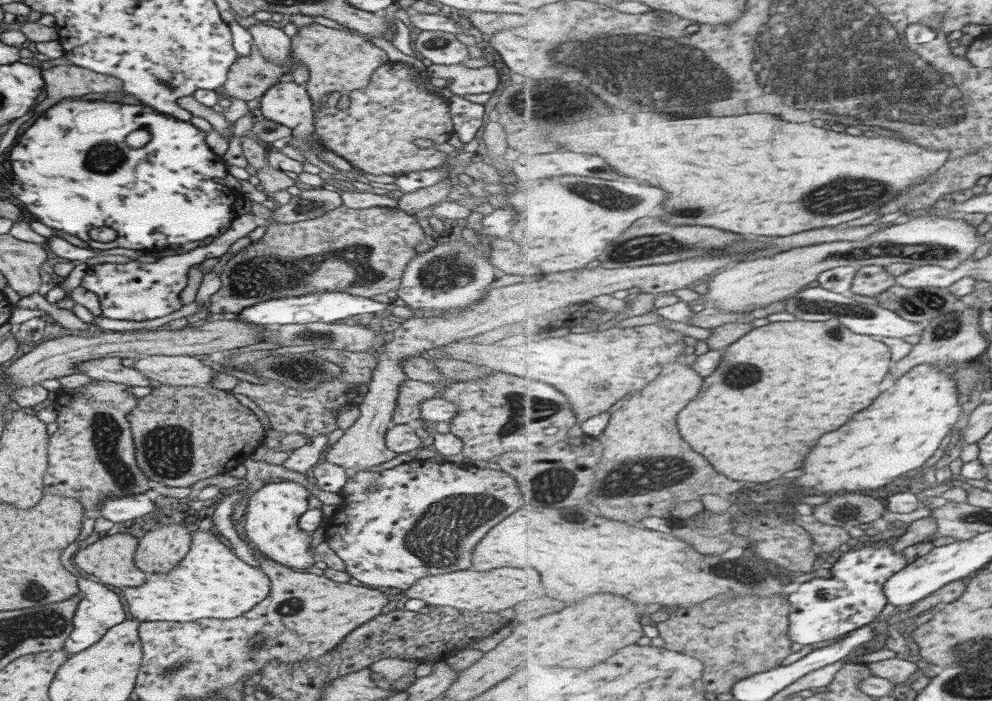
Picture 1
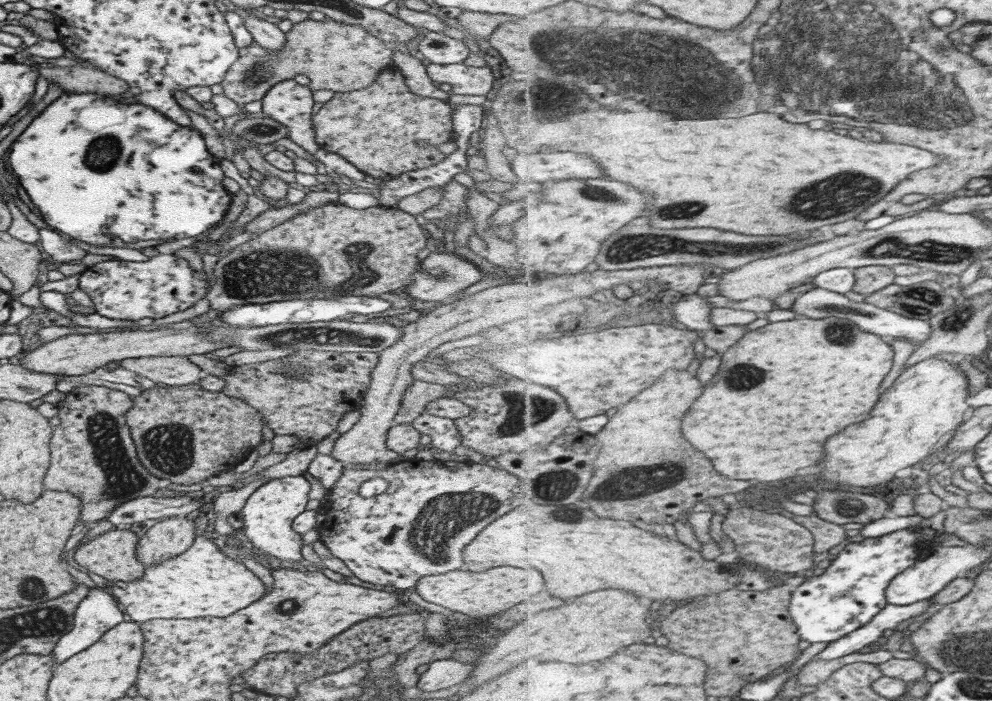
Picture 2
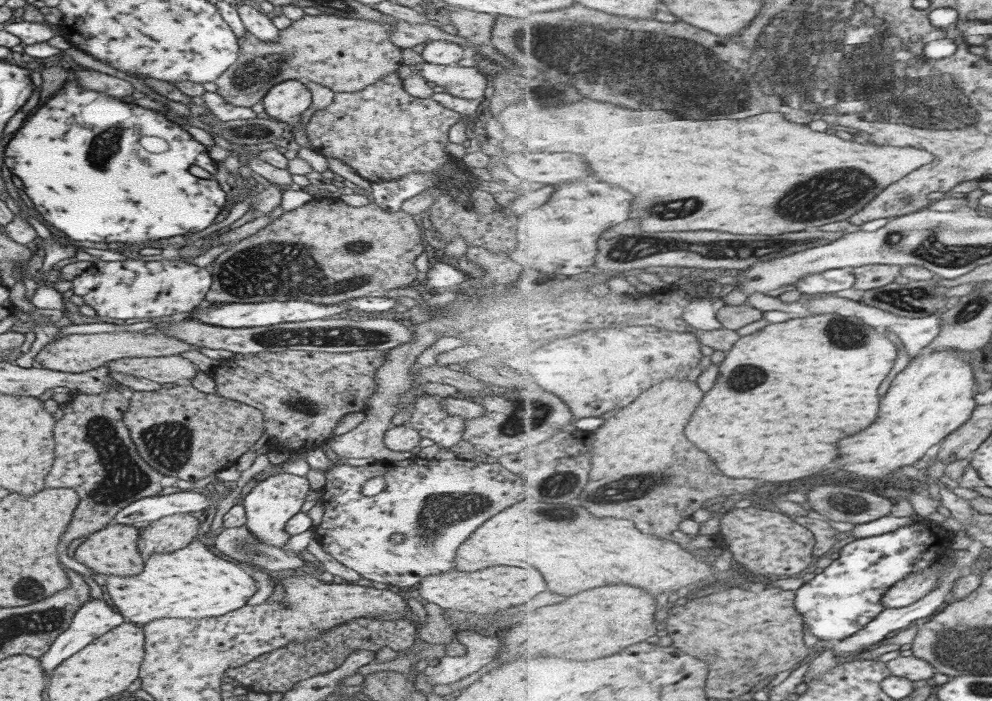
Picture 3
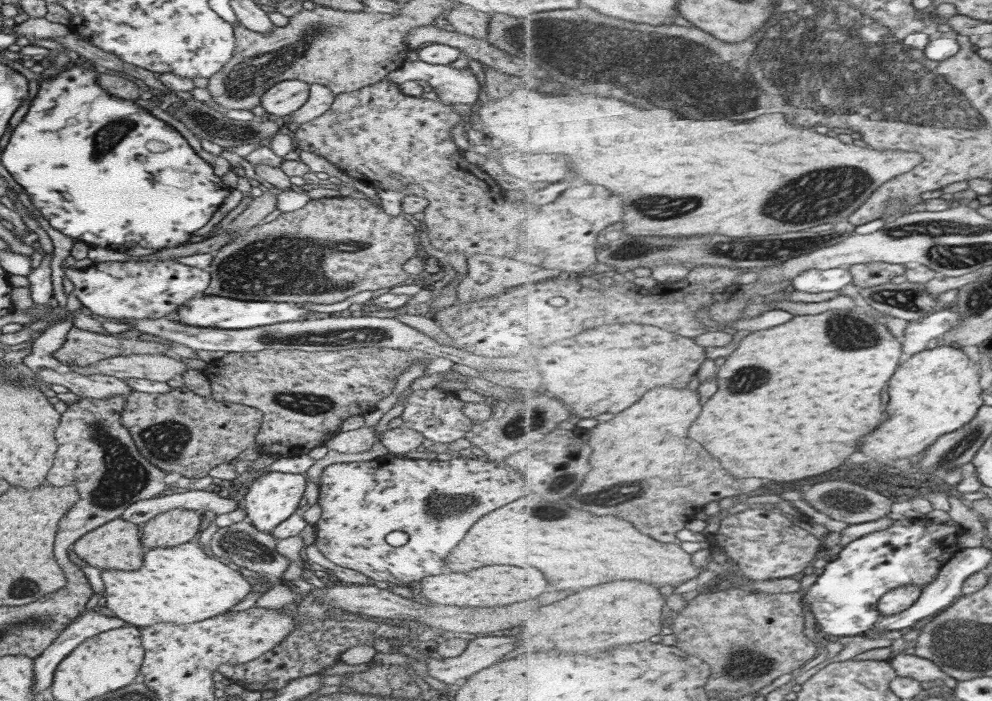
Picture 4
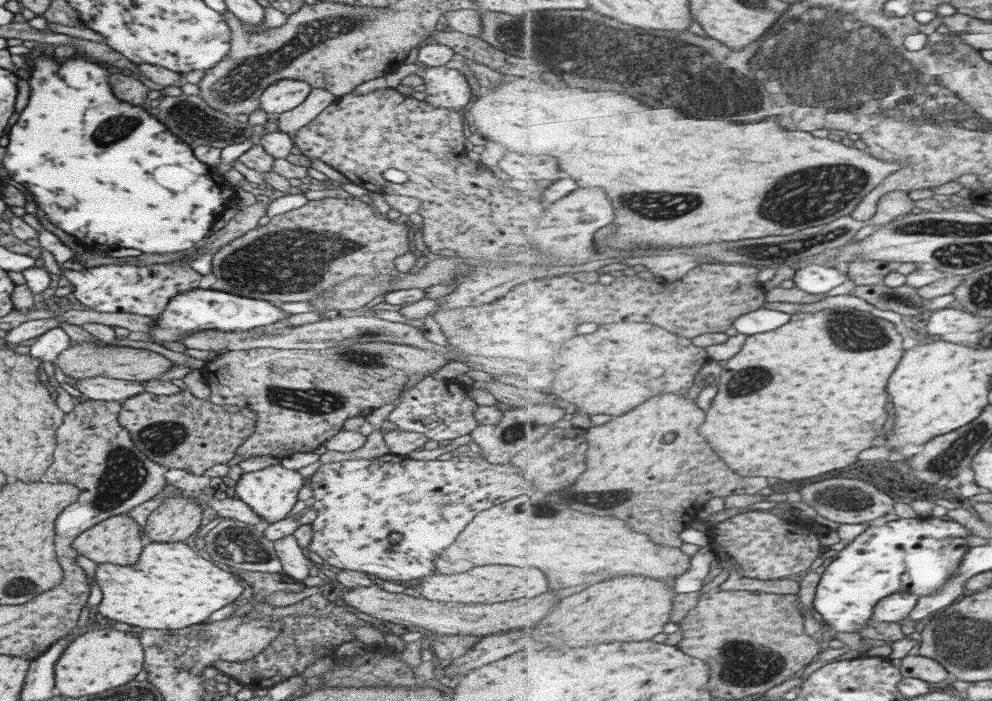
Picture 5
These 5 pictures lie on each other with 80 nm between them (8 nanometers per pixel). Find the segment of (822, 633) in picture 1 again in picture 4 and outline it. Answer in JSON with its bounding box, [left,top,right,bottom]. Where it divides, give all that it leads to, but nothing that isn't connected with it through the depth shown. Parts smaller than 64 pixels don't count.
[801,518,963,641]

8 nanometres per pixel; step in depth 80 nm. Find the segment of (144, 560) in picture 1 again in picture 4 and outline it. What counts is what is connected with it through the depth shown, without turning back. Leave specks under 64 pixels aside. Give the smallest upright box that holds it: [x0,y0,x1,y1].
[140,509,200,549]

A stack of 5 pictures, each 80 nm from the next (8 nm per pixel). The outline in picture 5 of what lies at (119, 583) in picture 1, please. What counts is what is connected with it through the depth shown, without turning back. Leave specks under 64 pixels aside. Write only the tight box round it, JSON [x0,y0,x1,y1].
[73,513,143,566]

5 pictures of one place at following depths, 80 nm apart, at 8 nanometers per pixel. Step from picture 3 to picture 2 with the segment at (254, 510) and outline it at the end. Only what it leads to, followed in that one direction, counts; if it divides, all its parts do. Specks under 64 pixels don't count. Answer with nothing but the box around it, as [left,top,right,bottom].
[241,475,309,562]

